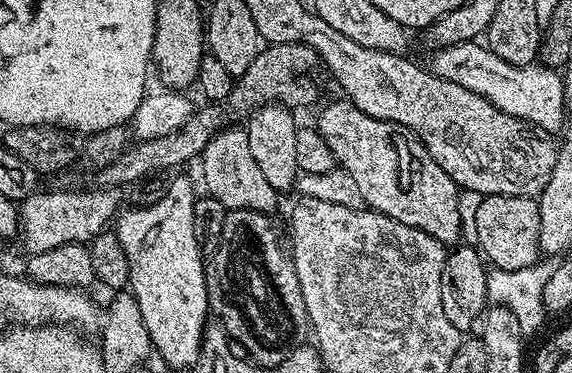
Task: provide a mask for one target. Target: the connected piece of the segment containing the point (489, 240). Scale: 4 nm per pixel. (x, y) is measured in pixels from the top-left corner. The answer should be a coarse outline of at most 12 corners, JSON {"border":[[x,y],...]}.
{"border":[[484,195],[478,247],[496,268],[540,257],[536,197]]}

